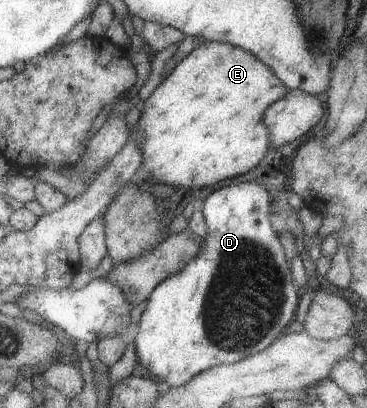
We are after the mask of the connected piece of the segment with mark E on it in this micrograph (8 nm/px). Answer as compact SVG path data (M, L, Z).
M206 41L197 49L193 50L186 56L172 71L167 75L162 83L153 91L152 95L144 102L144 107L139 120L133 127L132 137L136 139L139 146L143 148L143 169L141 170L140 179L147 183L157 183L173 186L173 188L203 188L212 186L217 182L225 179L231 179L239 174L249 172L253 166L257 166L257 162L269 152L271 145L269 144L269 134L267 128L263 126L263 112L266 111L267 106L273 102L283 98L287 94L288 89L279 82L277 76L267 68L262 61L257 57L241 48L231 46L227 43L217 43L214 41Z

